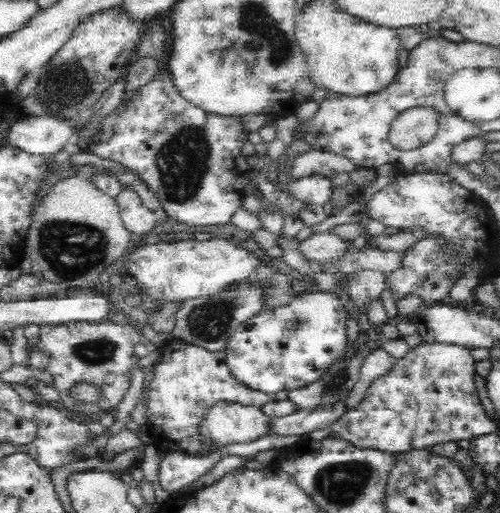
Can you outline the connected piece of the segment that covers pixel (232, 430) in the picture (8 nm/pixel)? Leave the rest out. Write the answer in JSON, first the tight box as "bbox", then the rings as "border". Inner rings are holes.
{"bbox":[201,404,275,444],"border":[[[219,404],[207,410],[201,428],[203,437],[219,444],[245,444],[275,436],[271,419],[260,408],[240,404]]]}

